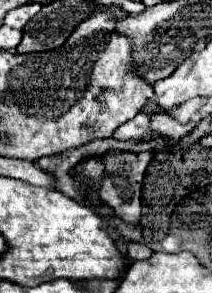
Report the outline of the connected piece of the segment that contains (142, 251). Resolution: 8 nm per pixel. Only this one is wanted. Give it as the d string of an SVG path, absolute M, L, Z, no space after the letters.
M130 241L127 245L127 256L130 261L149 259L154 253L145 245Z

